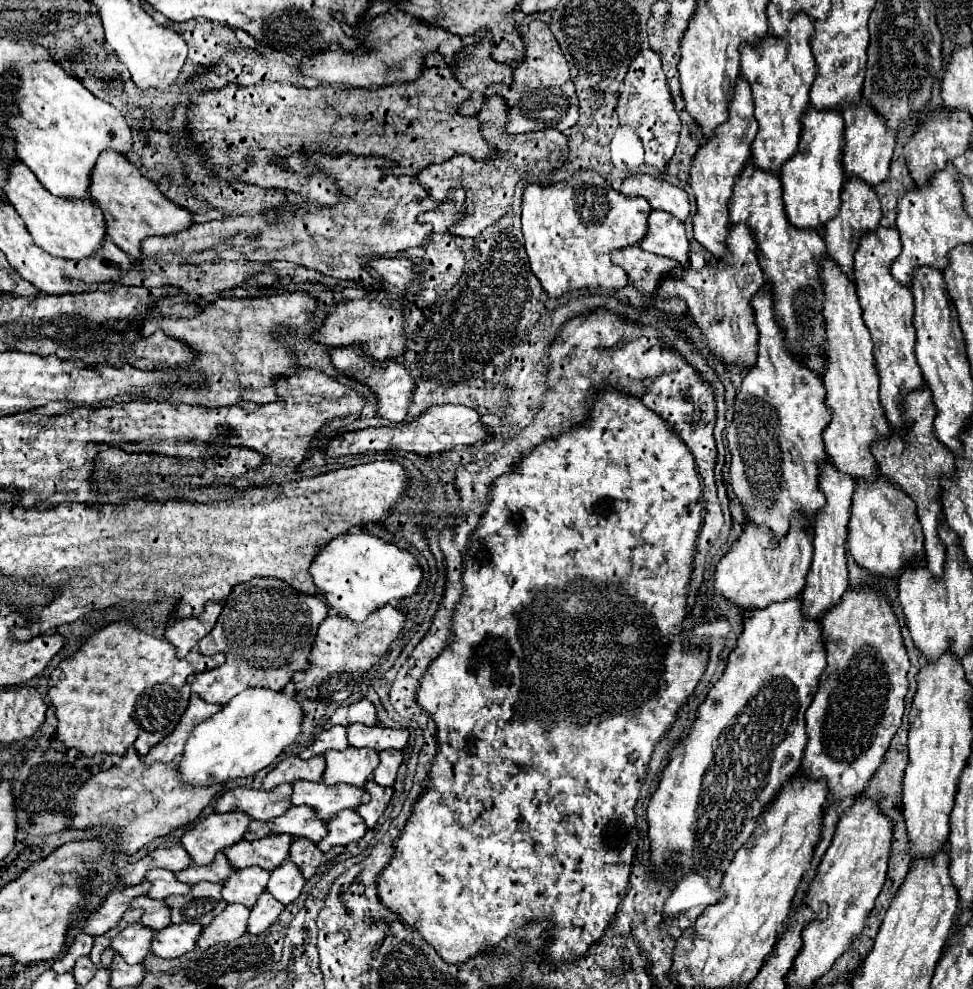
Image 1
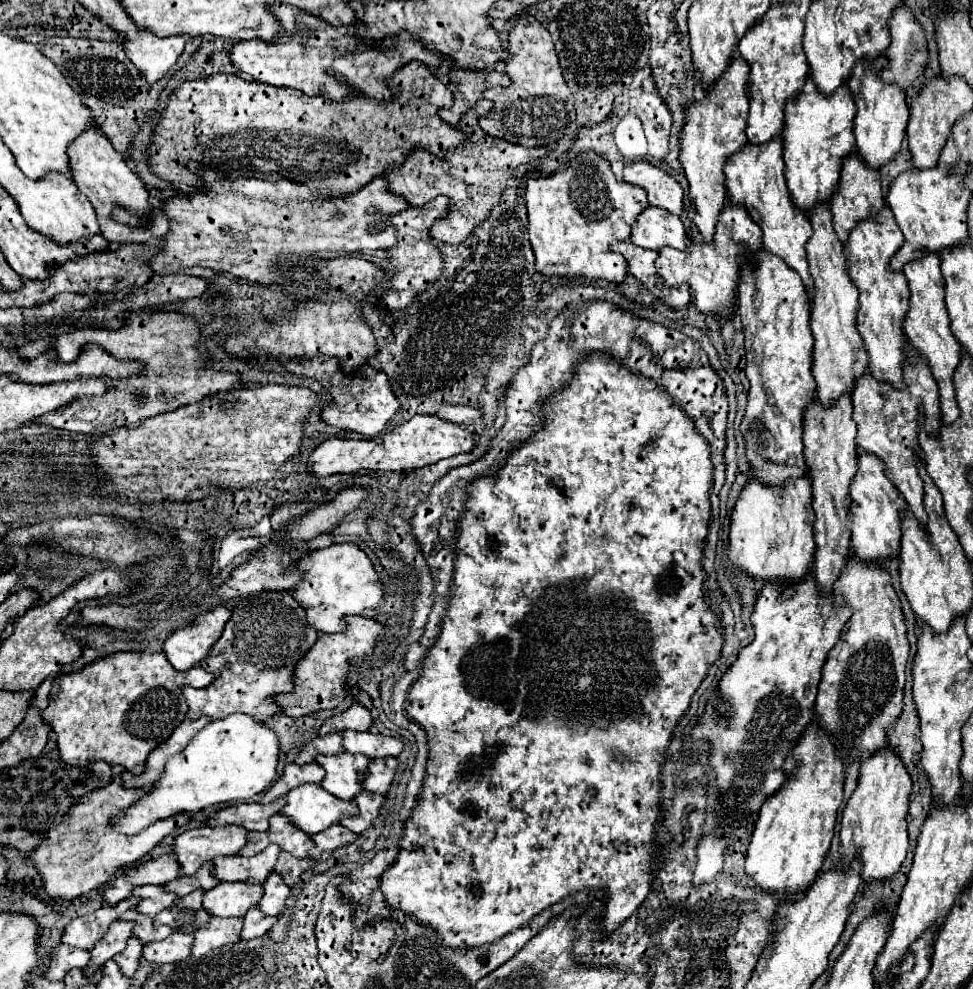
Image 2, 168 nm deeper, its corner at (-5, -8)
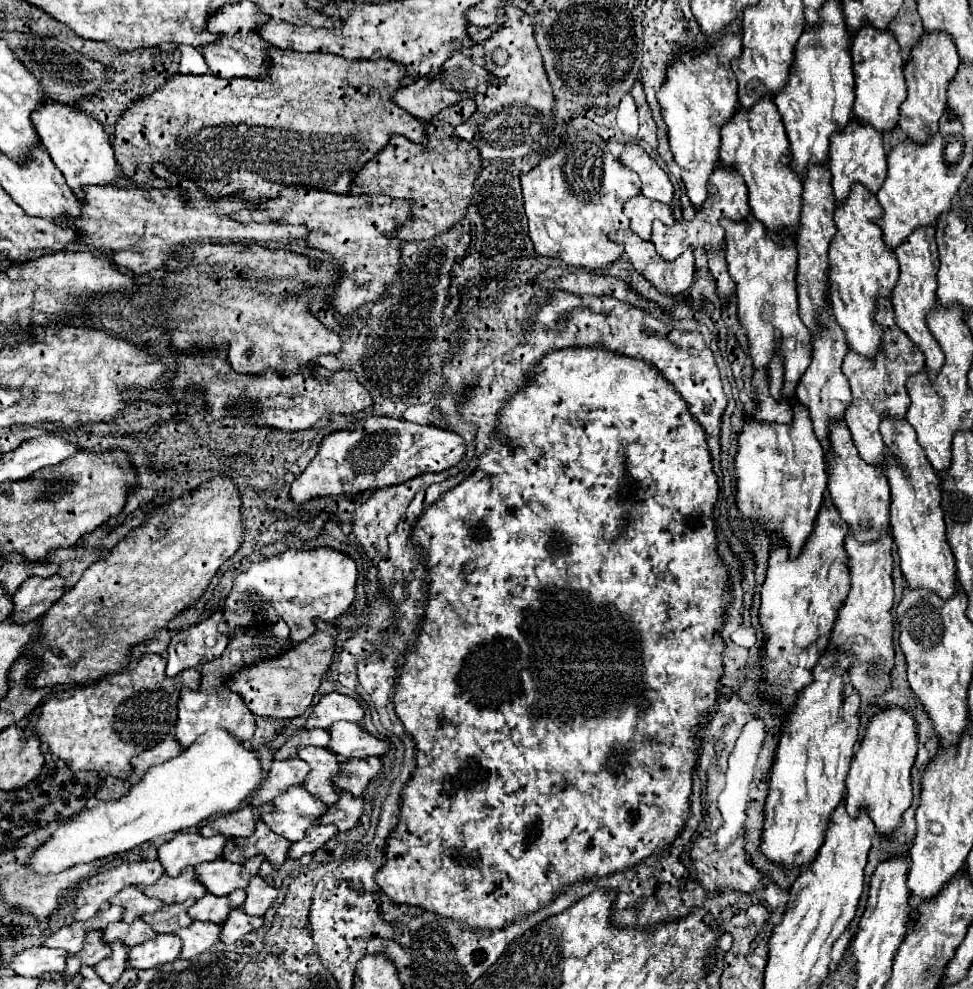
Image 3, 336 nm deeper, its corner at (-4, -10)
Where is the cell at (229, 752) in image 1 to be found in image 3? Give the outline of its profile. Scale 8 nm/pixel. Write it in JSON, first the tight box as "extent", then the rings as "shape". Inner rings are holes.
{"extent":[30,728,262,874],"shape":[[[212,728],[204,732],[194,744],[190,744],[186,750],[182,750],[180,756],[152,766],[142,780],[138,780],[130,792],[114,802],[94,802],[88,808],[84,808],[80,814],[72,816],[66,826],[60,826],[32,856],[30,866],[38,874],[52,874],[60,872],[68,866],[82,864],[82,862],[92,862],[98,858],[108,858],[116,856],[122,852],[128,852],[148,840],[160,838],[162,834],[168,832],[178,832],[186,830],[190,826],[200,824],[202,820],[210,816],[220,816],[234,812],[242,806],[242,802],[252,796],[252,792],[260,786],[262,782],[262,764],[254,748],[248,746],[248,742],[238,740],[230,732],[224,732],[222,728]]]}

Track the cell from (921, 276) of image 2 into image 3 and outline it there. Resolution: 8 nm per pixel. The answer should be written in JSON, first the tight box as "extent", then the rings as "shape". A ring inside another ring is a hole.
{"extent":[892,228,944,380],"shape":[[[918,228],[894,252],[896,252],[898,262],[900,262],[900,280],[898,280],[898,284],[896,284],[896,288],[892,292],[892,306],[894,306],[894,314],[896,314],[896,324],[924,352],[928,380],[934,380],[938,376],[940,368],[944,366],[944,352],[936,344],[936,338],[932,336],[932,332],[928,330],[928,324],[926,324],[928,314],[938,304],[938,300],[936,300],[936,288],[938,288],[938,280],[936,280],[936,274],[938,274],[938,250],[936,250],[936,242],[934,242],[934,228]]]}

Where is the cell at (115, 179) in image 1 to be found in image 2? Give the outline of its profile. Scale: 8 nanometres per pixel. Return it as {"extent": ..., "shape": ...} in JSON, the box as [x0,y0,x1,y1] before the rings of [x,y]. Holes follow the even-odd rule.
{"extent":[69,130,169,244],"shape":[[[85,130],[69,144],[69,168],[73,174],[71,176],[73,182],[77,184],[77,188],[87,196],[87,200],[95,208],[95,214],[99,220],[99,230],[105,240],[119,242],[119,244],[127,244],[127,242],[143,244],[143,242],[153,242],[153,240],[163,238],[163,234],[169,230],[169,220],[165,216],[161,216],[159,210],[153,210],[153,206],[149,204],[149,194],[145,190],[145,184],[127,166],[125,158],[121,154],[117,154],[117,150],[111,146],[111,142],[105,138],[105,134],[101,134],[99,130]],[[113,206],[125,206],[129,210],[135,210],[143,218],[147,218],[145,214],[153,212],[155,218],[151,220],[151,226],[137,226],[137,228],[125,226],[125,224],[113,222],[113,218],[111,218]]]}

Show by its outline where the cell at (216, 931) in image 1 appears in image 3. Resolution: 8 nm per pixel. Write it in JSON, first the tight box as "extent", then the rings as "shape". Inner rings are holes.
{"extent":[176,922,220,958],"shape":[[[194,922],[188,928],[180,928],[176,932],[182,938],[180,958],[194,958],[206,952],[210,946],[220,942],[220,924],[212,922]]]}

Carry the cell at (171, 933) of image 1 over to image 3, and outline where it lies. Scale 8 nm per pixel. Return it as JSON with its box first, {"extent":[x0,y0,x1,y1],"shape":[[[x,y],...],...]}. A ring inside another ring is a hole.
{"extent":[128,934,180,968],"shape":[[[158,934],[152,940],[146,940],[130,948],[128,962],[132,968],[154,968],[180,958],[180,938],[176,934]]]}

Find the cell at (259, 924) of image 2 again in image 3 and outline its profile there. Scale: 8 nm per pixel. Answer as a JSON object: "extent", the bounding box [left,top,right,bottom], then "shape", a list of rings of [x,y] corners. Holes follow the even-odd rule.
{"extent":[220,908,264,944],"shape":[[[236,908],[236,910],[230,912],[228,920],[222,924],[220,940],[222,940],[224,944],[234,944],[238,938],[242,938],[242,936],[248,934],[248,932],[258,930],[262,924],[264,924],[262,918],[248,916],[242,908]]]}

